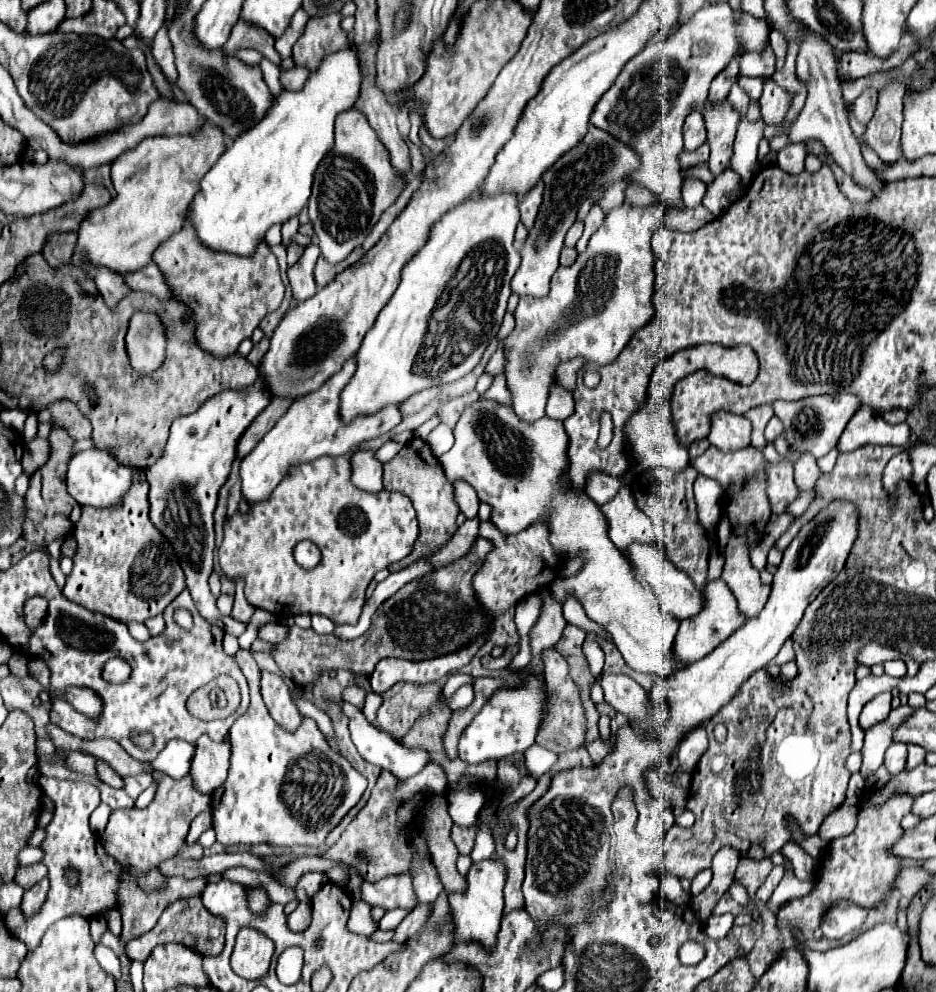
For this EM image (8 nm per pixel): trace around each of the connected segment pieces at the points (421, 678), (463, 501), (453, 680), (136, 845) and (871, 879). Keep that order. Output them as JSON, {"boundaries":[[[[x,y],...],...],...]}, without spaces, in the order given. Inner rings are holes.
{"boundaries":[[[[488,636],[472,642],[472,646],[456,652],[456,654],[446,654],[444,658],[434,658],[434,660],[422,660],[422,662],[408,662],[408,660],[384,660],[378,662],[374,674],[370,676],[370,686],[372,692],[382,694],[390,690],[396,682],[434,682],[446,676],[452,670],[458,670],[466,666],[474,654],[480,650]]],[[[454,482],[454,502],[460,510],[460,514],[464,514],[464,518],[474,518],[478,512],[478,498],[476,492],[466,484],[466,482]]],[[[455,674],[448,678],[443,691],[442,695],[445,698],[450,698],[451,695],[458,690],[458,688],[464,684],[474,684],[474,679],[472,676],[467,674]]],[[[154,772],[158,780],[158,790],[150,806],[144,810],[116,810],[110,816],[110,822],[102,834],[102,846],[108,856],[112,856],[124,868],[146,870],[149,865],[157,865],[176,855],[185,845],[185,839],[190,829],[190,822],[210,806],[210,798],[200,794],[194,788],[192,776],[184,776],[180,780],[170,778],[168,774]]],[[[898,794],[892,796],[884,806],[874,808],[862,808],[858,814],[858,826],[850,836],[832,840],[828,852],[826,852],[826,866],[818,870],[818,880],[814,890],[800,900],[790,900],[788,906],[784,906],[778,912],[778,926],[782,930],[816,930],[820,926],[820,918],[824,916],[824,910],[828,910],[830,904],[840,900],[852,900],[864,908],[874,908],[880,904],[890,892],[892,884],[900,872],[900,858],[892,858],[888,854],[888,846],[900,838],[902,828],[900,820],[904,814],[912,808],[912,798]]]]}

